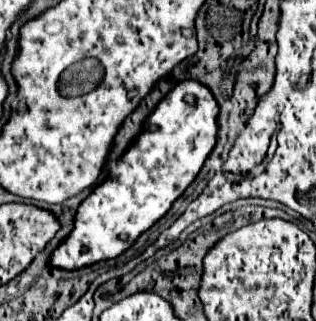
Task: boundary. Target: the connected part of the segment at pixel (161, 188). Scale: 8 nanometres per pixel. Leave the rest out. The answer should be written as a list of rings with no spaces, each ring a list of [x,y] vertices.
[[[197,80],[179,82],[161,106],[149,114],[149,122],[145,122],[145,130],[141,130],[141,138],[133,142],[129,152],[121,156],[117,166],[109,172],[109,176],[93,188],[93,192],[79,204],[73,222],[73,234],[65,238],[49,256],[49,264],[63,270],[77,270],[83,266],[91,266],[101,260],[115,258],[123,254],[145,230],[149,230],[159,218],[167,214],[173,202],[185,192],[185,188],[195,180],[203,162],[211,154],[217,142],[217,114],[219,106],[211,94],[211,90]]]

